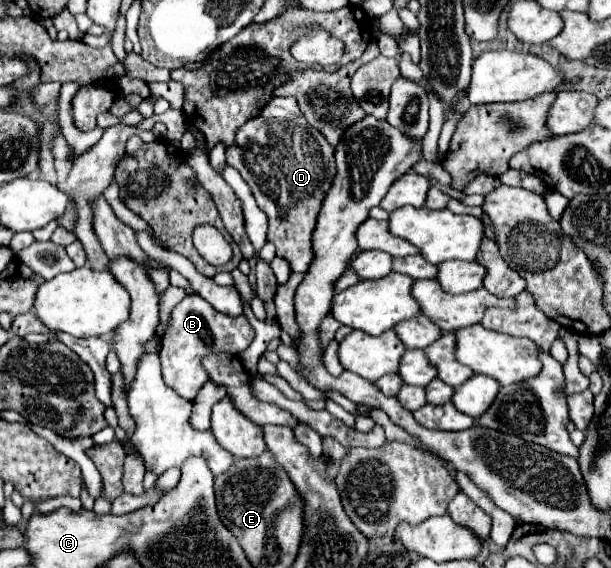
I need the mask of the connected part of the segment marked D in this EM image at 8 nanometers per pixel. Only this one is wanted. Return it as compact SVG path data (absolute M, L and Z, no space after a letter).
M274 96L258 118L248 120L236 134L236 144L226 150L226 162L236 168L250 186L258 206L270 220L268 242L276 246L276 256L286 258L292 266L292 276L276 292L276 320L294 340L300 338L300 326L296 322L294 292L304 280L314 250L312 232L316 228L316 216L322 208L322 200L336 176L334 148L312 128L300 114L294 98Z

